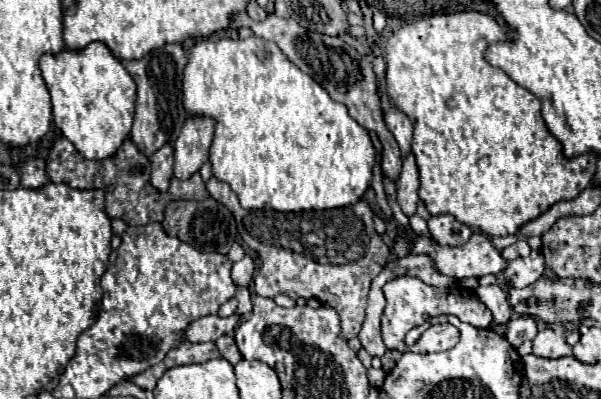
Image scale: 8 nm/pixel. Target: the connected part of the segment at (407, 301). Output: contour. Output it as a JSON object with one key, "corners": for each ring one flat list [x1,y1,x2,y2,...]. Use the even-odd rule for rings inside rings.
{"corners":[[402,275,384,285,386,295,386,309,382,315,382,337,388,349,398,349,400,353,406,351,404,335,412,329,428,321,436,315,456,315,460,321,466,321,474,327,488,327,492,321,490,309,476,297,474,291,464,287,432,287,424,281,416,279,414,275]]}

